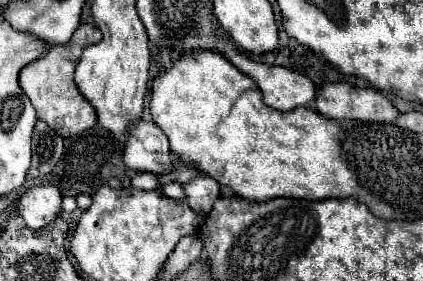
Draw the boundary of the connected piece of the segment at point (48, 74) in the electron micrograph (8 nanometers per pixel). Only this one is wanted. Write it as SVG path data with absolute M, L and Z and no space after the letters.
M81 24L75 30L75 34L71 36L71 40L67 42L67 46L49 48L49 52L45 56L27 64L19 72L19 86L29 96L31 104L37 110L37 116L43 122L47 122L51 126L51 130L55 130L63 138L79 134L83 130L89 130L97 124L97 112L87 102L87 98L83 98L83 94L79 92L79 88L73 80L73 72L75 72L75 66L79 62L81 50L89 44L97 44L99 40L101 40L101 32L93 24Z

